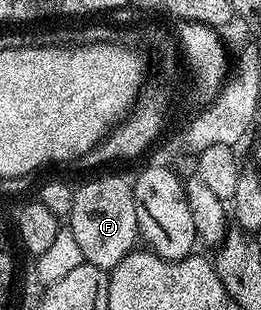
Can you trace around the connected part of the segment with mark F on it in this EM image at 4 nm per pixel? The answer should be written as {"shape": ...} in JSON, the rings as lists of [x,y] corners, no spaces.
{"shape":[[[104,175],[101,179],[82,184],[80,188],[77,186],[72,193],[72,208],[66,216],[66,227],[78,240],[84,262],[111,272],[118,261],[137,246],[140,235],[132,183],[120,175]]]}

